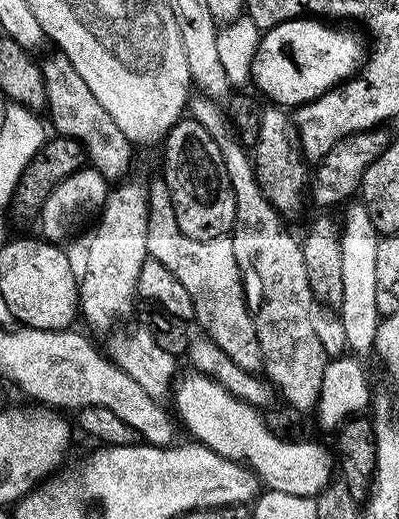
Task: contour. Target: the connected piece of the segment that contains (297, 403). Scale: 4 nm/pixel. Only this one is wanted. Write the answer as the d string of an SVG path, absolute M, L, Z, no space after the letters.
M191 96L189 116L216 139L228 179L234 188L236 215L229 234L232 251L236 251L236 265L240 267L246 306L252 315L256 339L262 352L262 369L265 376L298 413L315 408L324 383L327 356L316 335L316 302L312 283L308 283L308 267L304 267L304 251L299 238L286 230L287 222L276 212L272 203L260 191L254 174L254 163L248 149L232 132L223 110L217 109L215 98Z

